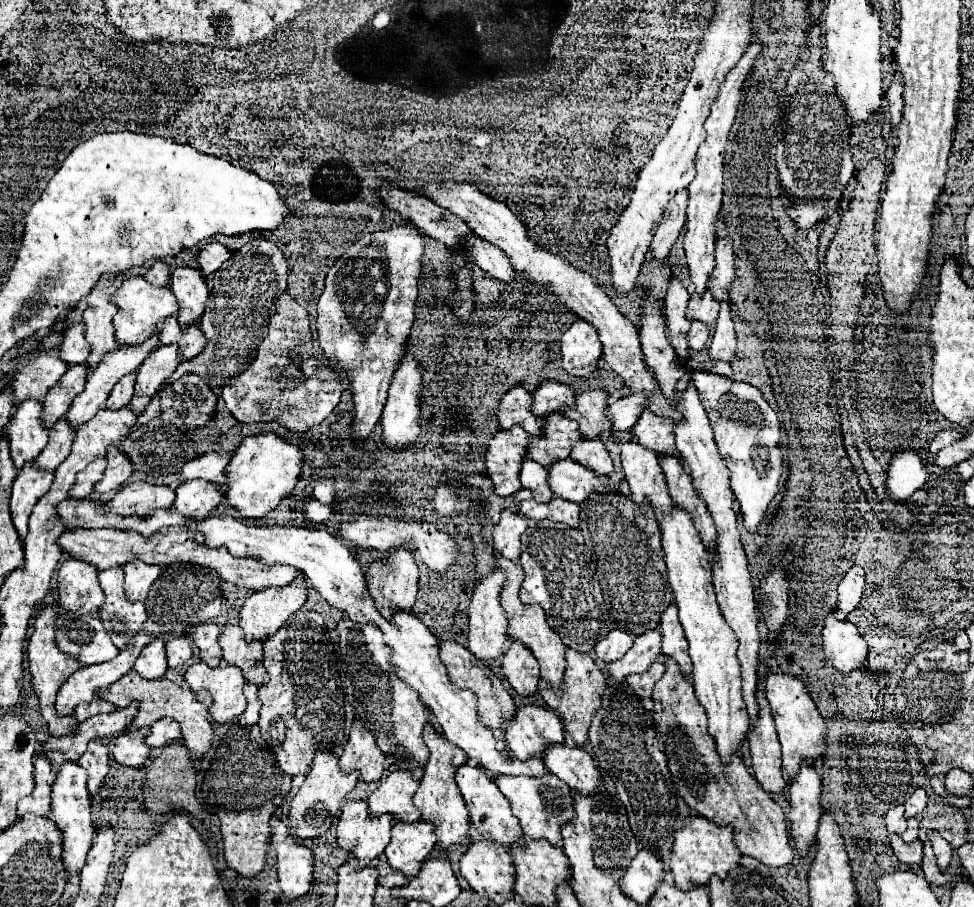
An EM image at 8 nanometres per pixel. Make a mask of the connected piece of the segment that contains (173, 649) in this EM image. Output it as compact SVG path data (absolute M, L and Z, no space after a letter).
M186 637L180 639L172 639L166 643L166 655L168 655L168 667L174 669L186 661L190 661L192 657L192 645Z

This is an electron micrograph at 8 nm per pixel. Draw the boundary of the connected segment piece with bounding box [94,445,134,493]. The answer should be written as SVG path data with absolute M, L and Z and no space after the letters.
M116 445L108 447L106 459L108 459L108 467L104 471L104 479L96 483L96 489L94 489L98 493L110 493L110 491L120 489L122 483L134 473L134 465L124 455L124 451L120 451Z

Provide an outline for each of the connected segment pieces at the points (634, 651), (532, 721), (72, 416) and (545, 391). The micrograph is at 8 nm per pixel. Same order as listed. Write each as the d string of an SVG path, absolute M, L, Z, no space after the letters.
M658 629L646 631L640 637L636 637L634 645L620 661L614 661L614 665L606 665L610 675L616 679L624 679L632 673L646 673L660 655L660 641L662 633Z
M520 705L516 717L504 725L504 731L510 751L520 761L530 757L542 759L548 747L564 743L560 717L550 709L534 705Z
M156 333L156 337L150 337L144 345L138 345L136 349L132 349L132 347L118 347L116 351L108 353L108 357L104 357L104 361L100 363L100 367L96 367L96 371L92 371L92 373L88 375L88 381L86 381L84 391L82 391L80 395L76 395L76 401L72 401L68 413L64 415L66 421L70 423L70 427L72 427L74 431L76 431L80 425L88 423L88 421L98 413L98 409L104 405L106 397L110 395L112 387L114 387L114 385L116 385L124 375L134 373L134 371L140 367L140 363L142 363L142 361L144 361L152 351L154 351L156 341L158 341L158 333Z
M546 381L534 391L532 413L546 419L550 413L562 413L566 407L574 407L574 391L568 385Z

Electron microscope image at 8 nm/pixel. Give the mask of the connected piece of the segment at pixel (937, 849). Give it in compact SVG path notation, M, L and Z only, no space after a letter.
M928 831L928 837L930 837L930 841L932 841L938 867L946 869L948 863L950 863L950 859L952 859L952 847L950 847L950 843L948 843L946 839L942 839L940 833L936 833L936 831Z

